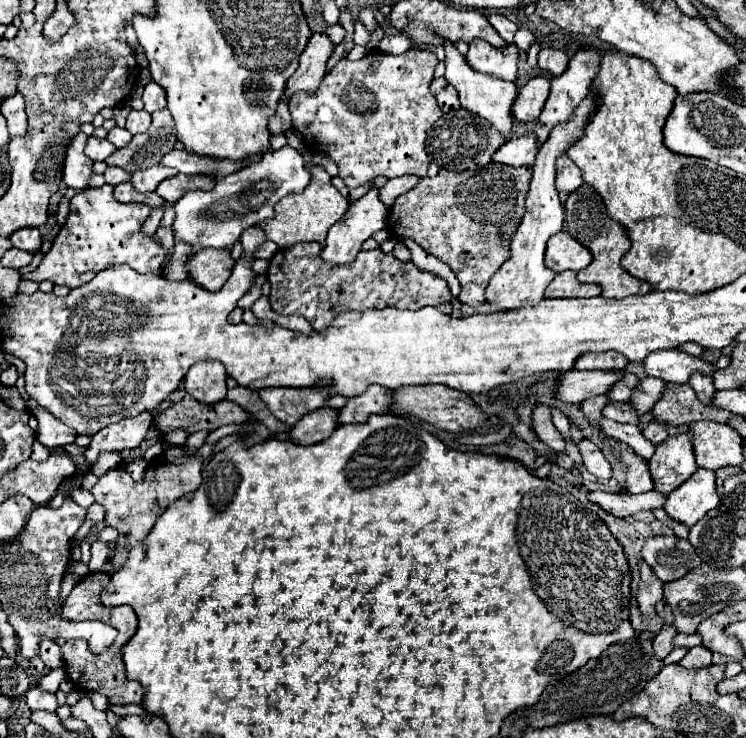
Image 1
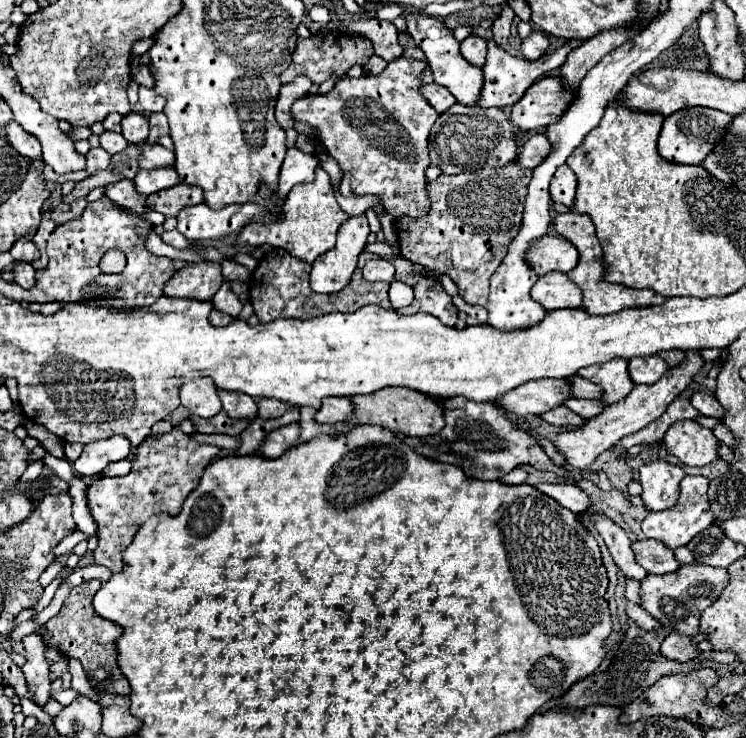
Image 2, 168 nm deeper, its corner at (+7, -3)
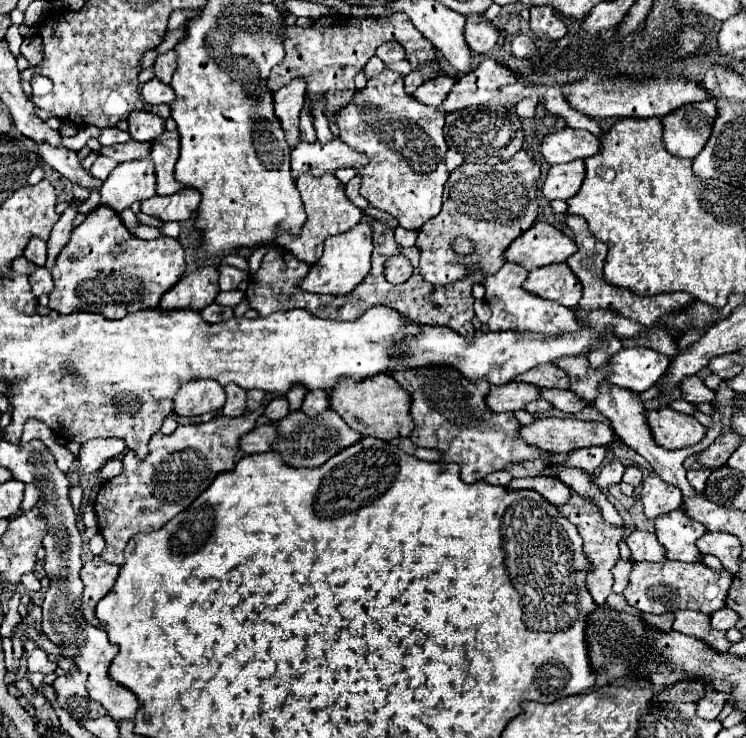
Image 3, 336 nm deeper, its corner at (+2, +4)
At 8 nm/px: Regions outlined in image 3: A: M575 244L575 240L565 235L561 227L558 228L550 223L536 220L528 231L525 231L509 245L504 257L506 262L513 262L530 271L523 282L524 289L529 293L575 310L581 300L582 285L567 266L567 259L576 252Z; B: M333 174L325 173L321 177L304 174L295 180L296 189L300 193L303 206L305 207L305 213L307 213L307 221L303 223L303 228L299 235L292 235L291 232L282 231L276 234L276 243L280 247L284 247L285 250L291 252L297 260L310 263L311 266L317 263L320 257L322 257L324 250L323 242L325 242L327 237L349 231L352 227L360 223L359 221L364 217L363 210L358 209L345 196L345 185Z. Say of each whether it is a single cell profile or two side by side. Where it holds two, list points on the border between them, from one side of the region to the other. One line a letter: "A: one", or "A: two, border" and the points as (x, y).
A: two, border (566, 262), (552, 262), (545, 266), (538, 266), (530, 272)
B: one

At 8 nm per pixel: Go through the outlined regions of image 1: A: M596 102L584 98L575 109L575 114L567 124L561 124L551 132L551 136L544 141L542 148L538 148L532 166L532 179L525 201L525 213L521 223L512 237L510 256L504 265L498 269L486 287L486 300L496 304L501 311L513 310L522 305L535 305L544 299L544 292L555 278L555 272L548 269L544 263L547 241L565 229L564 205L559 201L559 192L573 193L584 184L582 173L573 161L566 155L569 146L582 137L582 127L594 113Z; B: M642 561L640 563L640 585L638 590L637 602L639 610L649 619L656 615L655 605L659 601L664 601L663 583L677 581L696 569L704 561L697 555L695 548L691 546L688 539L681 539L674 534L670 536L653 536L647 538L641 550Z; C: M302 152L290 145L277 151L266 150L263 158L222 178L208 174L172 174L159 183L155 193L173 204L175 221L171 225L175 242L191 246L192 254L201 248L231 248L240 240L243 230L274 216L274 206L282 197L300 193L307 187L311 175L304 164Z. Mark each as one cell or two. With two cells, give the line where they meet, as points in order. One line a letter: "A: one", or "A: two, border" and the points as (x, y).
A: two, border (565, 153), (562, 152), (554, 160), (554, 184), (558, 192)
B: two, border (642, 561), (652, 572), (663, 582)
C: two, border (216, 178), (214, 185), (210, 189), (203, 190), (197, 188), (187, 190), (173, 204)

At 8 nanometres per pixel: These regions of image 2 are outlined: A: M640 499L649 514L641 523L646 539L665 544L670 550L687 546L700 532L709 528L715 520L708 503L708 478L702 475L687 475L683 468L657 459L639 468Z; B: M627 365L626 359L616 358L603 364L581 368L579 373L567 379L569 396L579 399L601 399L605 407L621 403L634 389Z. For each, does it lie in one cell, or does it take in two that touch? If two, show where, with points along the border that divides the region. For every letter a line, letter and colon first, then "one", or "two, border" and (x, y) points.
A: two, border (686, 474), (679, 482), (679, 496), (675, 504), (667, 509), (651, 511), (649, 513)
B: two, border (579, 373), (580, 376), (593, 382), (600, 389), (601, 398)

